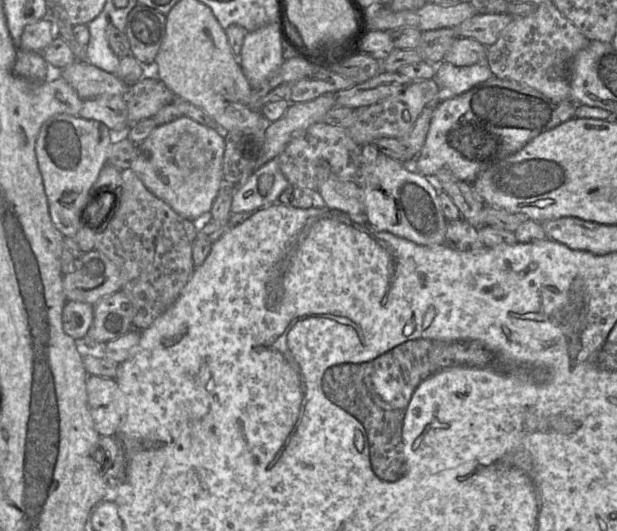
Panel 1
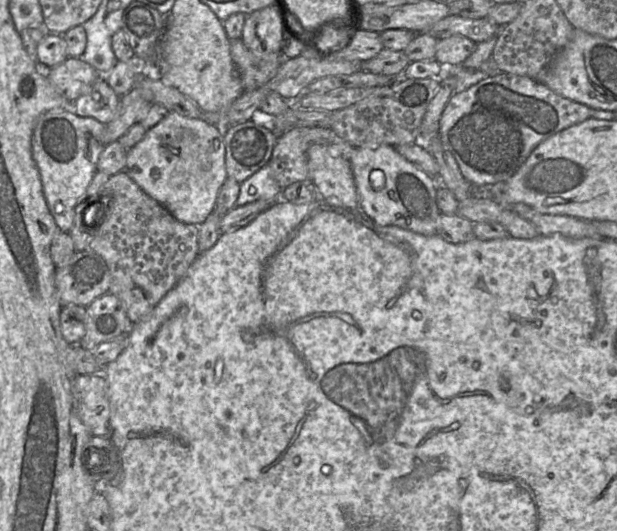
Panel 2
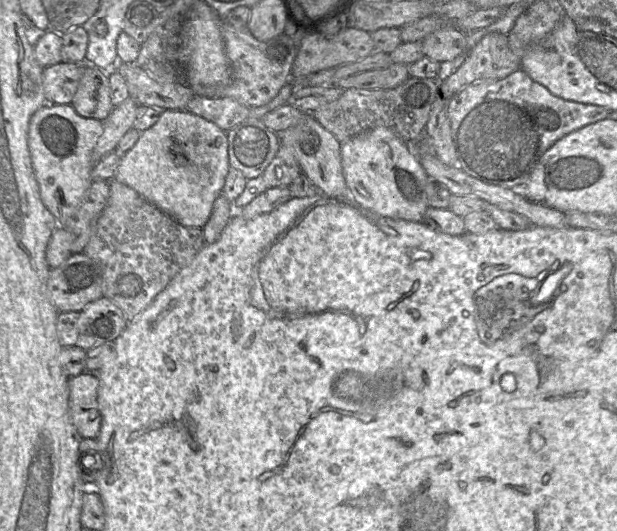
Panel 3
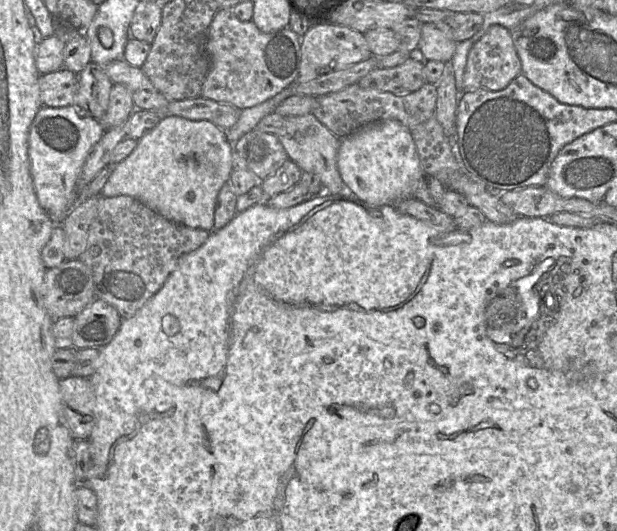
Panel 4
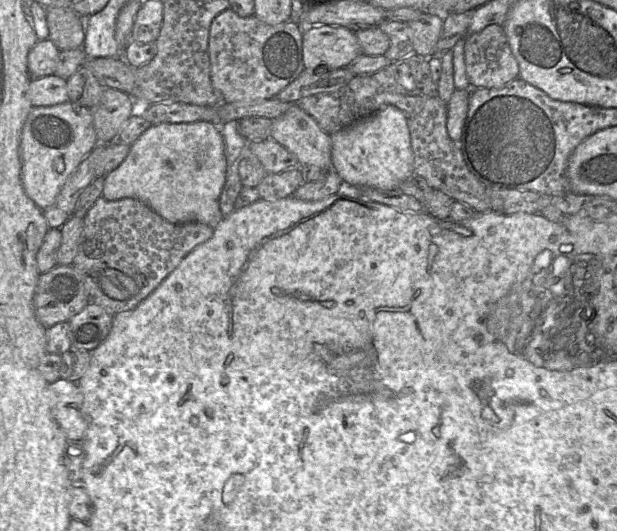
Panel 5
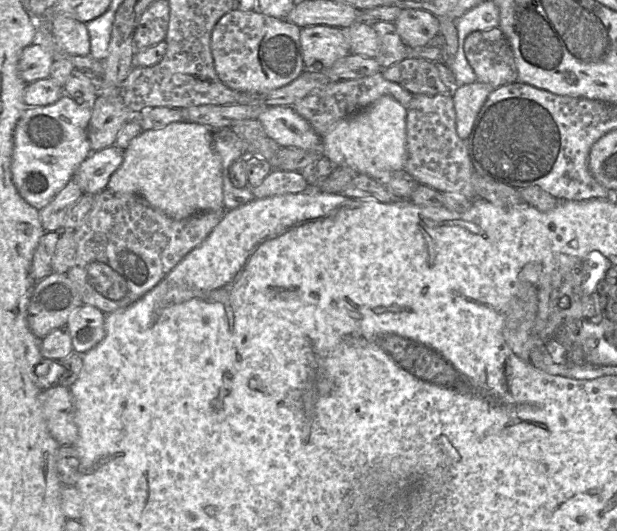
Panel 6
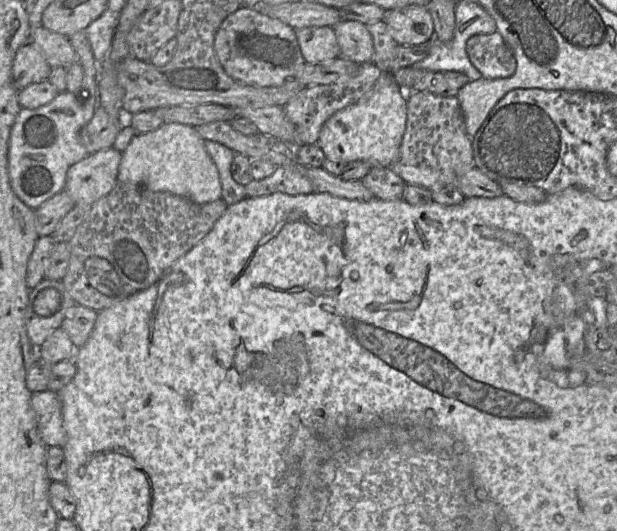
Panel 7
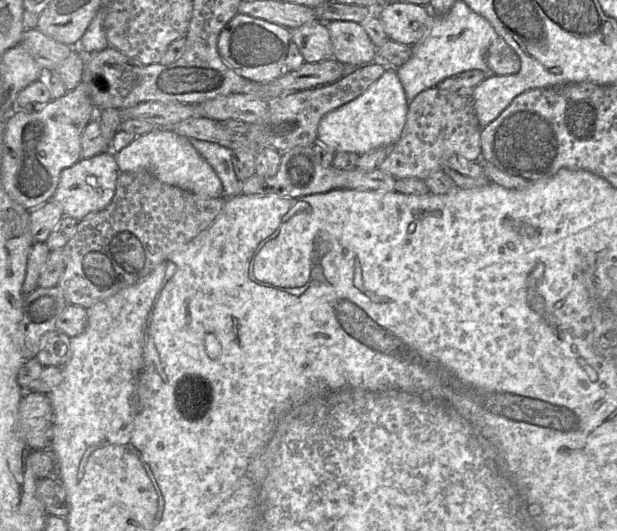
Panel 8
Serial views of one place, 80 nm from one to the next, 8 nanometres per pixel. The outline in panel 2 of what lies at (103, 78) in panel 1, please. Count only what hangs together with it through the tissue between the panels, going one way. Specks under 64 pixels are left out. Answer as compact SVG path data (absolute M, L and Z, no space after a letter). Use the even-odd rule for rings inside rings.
M68 57L50 69L48 78L69 103L90 91L101 74L80 58Z

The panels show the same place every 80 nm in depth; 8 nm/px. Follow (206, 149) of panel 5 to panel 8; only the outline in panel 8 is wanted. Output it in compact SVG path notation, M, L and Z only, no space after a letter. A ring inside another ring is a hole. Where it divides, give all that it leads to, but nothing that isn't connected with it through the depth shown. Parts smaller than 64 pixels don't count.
M161 127L137 136L115 154L120 172L147 171L162 183L179 187L207 198L223 197L223 186L216 172L198 153L189 138Z

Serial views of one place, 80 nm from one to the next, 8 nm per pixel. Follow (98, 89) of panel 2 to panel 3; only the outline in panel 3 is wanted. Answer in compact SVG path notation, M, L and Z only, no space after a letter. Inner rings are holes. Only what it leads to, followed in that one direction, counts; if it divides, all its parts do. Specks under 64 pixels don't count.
M85 63L83 75L70 104L80 116L103 122L114 109L108 72Z

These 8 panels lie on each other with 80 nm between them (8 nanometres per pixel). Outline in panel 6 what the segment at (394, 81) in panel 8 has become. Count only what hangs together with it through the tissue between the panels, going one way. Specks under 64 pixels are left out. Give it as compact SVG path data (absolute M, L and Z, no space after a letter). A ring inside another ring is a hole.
M382 96L368 107L338 121L322 136L321 154L336 166L347 166L357 174L376 180L404 168L407 158L407 109L390 96Z

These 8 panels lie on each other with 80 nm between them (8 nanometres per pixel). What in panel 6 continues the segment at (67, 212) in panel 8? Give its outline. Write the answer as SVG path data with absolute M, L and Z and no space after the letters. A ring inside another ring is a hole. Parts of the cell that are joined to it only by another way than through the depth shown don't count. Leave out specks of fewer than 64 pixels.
M116 145L92 152L75 171L72 179L83 194L96 195L107 187L111 175L121 166L124 150Z

